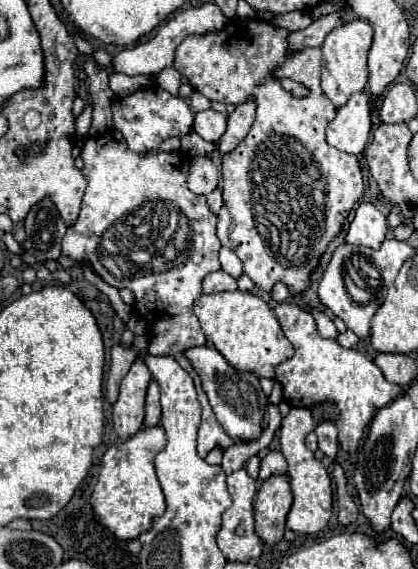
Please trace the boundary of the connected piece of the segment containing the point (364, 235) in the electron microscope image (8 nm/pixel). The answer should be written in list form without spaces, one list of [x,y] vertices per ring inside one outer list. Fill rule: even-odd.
[[[367,201],[359,203],[359,207],[355,211],[355,217],[349,225],[345,241],[377,249],[383,243],[385,235],[387,235],[385,215],[375,205],[371,205]]]

